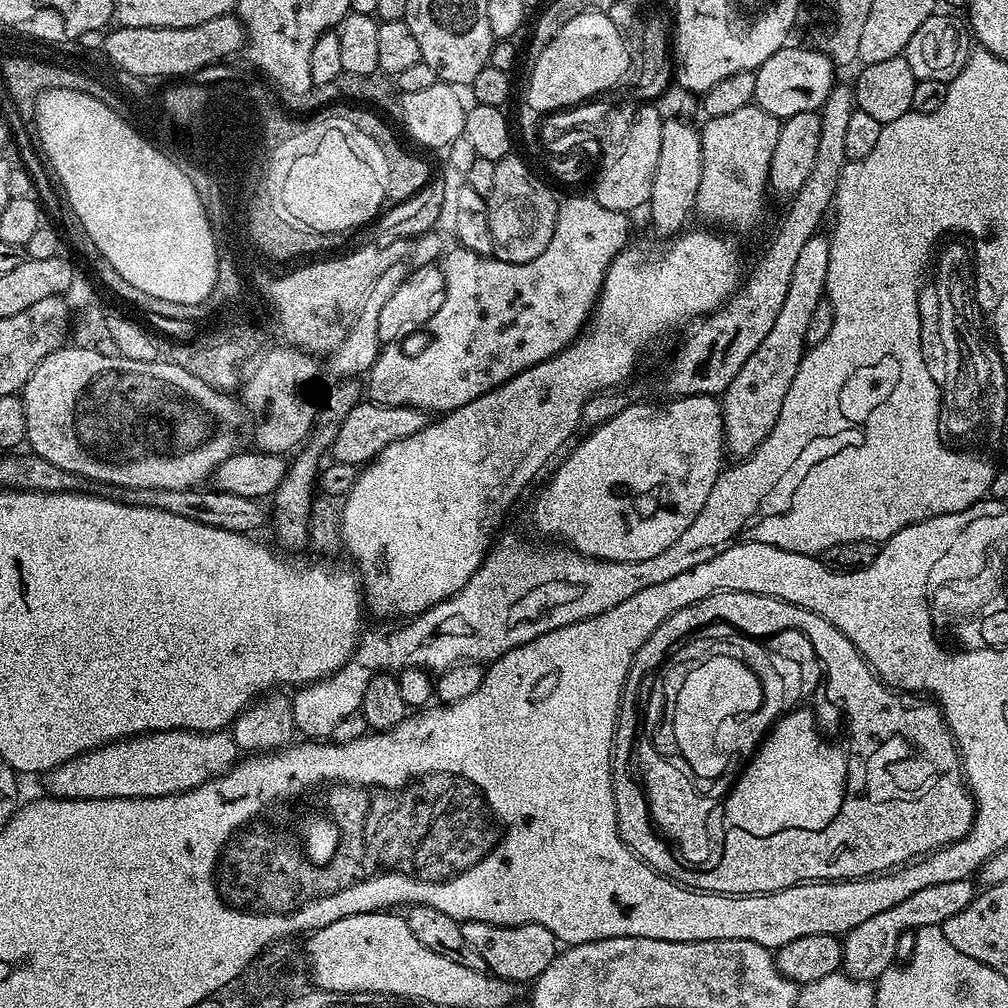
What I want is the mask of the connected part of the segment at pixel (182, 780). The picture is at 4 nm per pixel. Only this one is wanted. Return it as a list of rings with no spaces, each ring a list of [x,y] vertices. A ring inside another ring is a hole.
[[[181,728],[173,732],[150,732],[143,736],[133,736],[126,740],[118,740],[115,744],[106,744],[102,748],[95,748],[93,752],[83,752],[81,756],[76,756],[73,760],[68,760],[60,764],[57,768],[43,773],[44,788],[49,797],[63,798],[66,800],[101,800],[102,798],[130,798],[131,796],[173,796],[179,792],[189,792],[191,788],[197,788],[213,780],[215,776],[222,776],[229,768],[233,767],[238,760],[238,749],[231,731],[221,730],[218,732],[183,732]]]

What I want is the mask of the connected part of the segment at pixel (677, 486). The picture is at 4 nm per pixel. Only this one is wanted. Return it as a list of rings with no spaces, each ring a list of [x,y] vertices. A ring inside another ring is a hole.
[[[677,396],[663,402],[634,402],[622,414],[614,414],[610,422],[602,422],[602,426],[591,429],[588,436],[560,465],[556,473],[548,480],[548,485],[536,496],[536,505],[532,508],[532,520],[536,528],[544,536],[553,536],[553,541],[567,546],[571,551],[591,560],[609,560],[610,562],[642,562],[646,558],[654,558],[654,554],[662,554],[666,546],[678,542],[682,533],[698,518],[702,506],[706,506],[706,498],[710,498],[710,490],[714,490],[714,482],[719,478],[726,461],[726,445],[724,443],[724,410],[721,401],[714,396]]]

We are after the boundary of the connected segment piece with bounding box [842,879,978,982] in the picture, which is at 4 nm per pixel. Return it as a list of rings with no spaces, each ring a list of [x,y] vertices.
[[[971,879],[958,882],[938,882],[938,886],[926,886],[910,894],[910,898],[898,902],[898,906],[890,906],[890,910],[882,910],[882,914],[874,914],[874,918],[866,918],[862,926],[850,930],[843,937],[844,962],[843,971],[854,979],[875,982],[882,973],[893,967],[897,959],[898,938],[901,932],[910,932],[922,926],[942,926],[946,918],[954,918],[958,910],[966,910],[970,902],[978,895],[978,888]]]

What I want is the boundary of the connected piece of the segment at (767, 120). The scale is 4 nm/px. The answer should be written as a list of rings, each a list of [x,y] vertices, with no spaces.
[[[756,103],[742,106],[731,114],[714,116],[703,121],[699,129],[702,148],[702,176],[698,182],[695,215],[705,220],[705,225],[721,224],[744,232],[760,220],[764,212],[764,191],[769,191],[768,171],[774,146],[782,121],[774,114],[766,114]]]

